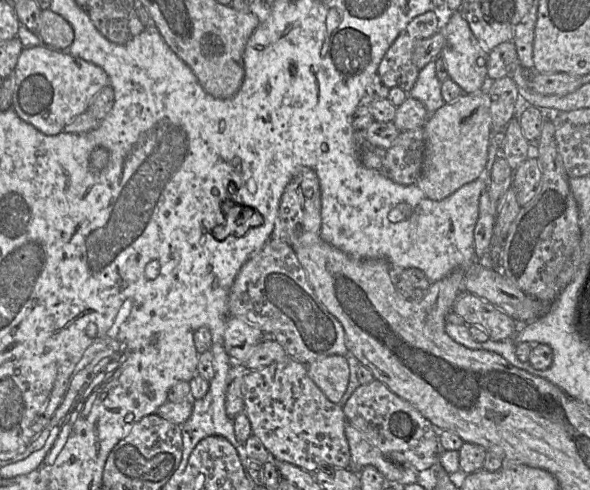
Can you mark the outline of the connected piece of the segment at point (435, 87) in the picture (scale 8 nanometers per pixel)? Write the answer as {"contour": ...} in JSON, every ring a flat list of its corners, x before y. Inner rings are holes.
{"contour":[[435,59,420,70,417,81,408,96,419,100,429,114,445,105,441,95,441,82,436,75]]}

